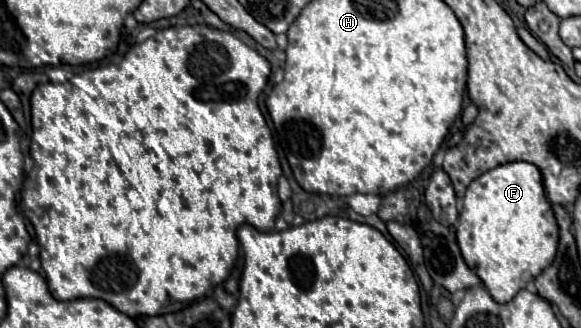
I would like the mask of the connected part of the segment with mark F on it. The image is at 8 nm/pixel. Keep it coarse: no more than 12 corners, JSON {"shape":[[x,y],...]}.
{"shape":[[534,164],[466,190],[456,238],[498,304],[552,264]]}

